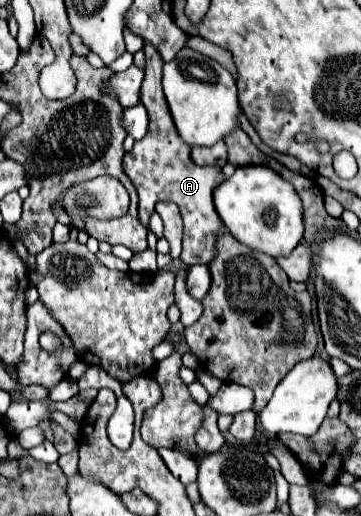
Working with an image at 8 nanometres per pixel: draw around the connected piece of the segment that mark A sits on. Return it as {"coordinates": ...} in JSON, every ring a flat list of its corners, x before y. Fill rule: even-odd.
{"coordinates":[[144,44,144,52,146,52,146,76,144,76,144,84,142,84,142,104,148,110,150,130,124,156,124,172,138,190,140,222,144,226,148,226,148,220,150,220,150,214,152,214,156,202,160,202,160,200,174,202,180,208,180,214,184,220,184,250,182,250,180,260,188,266,208,264,214,258,216,236,222,230,226,230,218,218,218,212,214,210,214,204,212,204,212,190,224,178,220,174,220,168,196,166,190,160,190,146,186,146,182,142,182,138,176,134,176,126,174,126,172,116,168,114,168,106,164,102,164,94,162,94,162,86,160,86,164,62,160,60,160,54,150,44]]}

